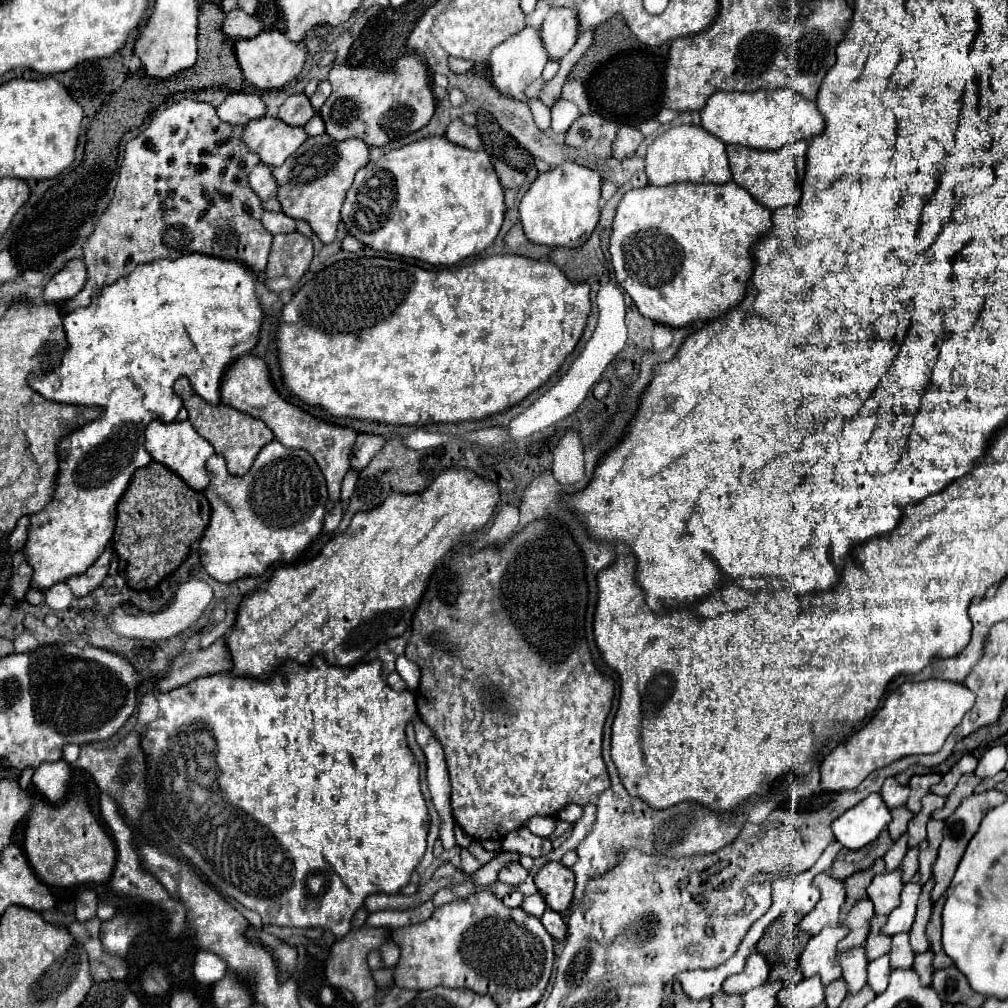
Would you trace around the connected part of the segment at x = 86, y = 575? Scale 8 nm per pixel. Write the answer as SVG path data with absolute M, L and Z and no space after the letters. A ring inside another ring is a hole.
M105 550L83 574L79 576L71 576L67 580L67 584L71 586L75 596L85 596L91 590L95 590L97 586L101 586L101 582L105 580L107 572L109 572L109 562L111 562L111 552Z

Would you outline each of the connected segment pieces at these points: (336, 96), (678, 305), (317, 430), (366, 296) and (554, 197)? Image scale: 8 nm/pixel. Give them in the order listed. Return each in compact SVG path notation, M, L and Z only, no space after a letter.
M407 52L393 60L389 68L363 68L363 66L347 66L333 64L329 70L329 82L333 84L333 92L321 108L321 116L327 126L327 134L335 140L361 138L369 146L385 146L391 140L405 138L417 130L421 130L435 114L435 96L431 90L429 68L417 52Z
M681 182L681 184L669 184L669 186L645 186L639 190L629 190L619 206L617 206L617 214L615 214L615 222L613 222L613 232L611 232L611 262L615 268L615 276L619 286L623 286L623 290L633 298L637 310L649 318L655 320L657 324L665 324L671 328L683 328L689 326L691 322L709 322L713 318L719 318L721 314L725 314L731 306L737 304L737 300L743 298L745 294L745 284L751 276L753 270L753 258L751 258L751 250L749 246L761 236L765 234L765 230L771 230L773 222L771 222L771 212L759 204L747 190L743 190L741 186L737 186L735 182L727 182L727 184L691 184L691 182Z
M245 356L231 366L231 370L225 376L223 386L221 386L221 402L229 404L235 410L241 410L245 414L251 414L251 416L263 420L273 430L275 438L283 446L307 450L315 458L315 462L319 464L319 468L327 480L329 502L333 504L339 500L343 476L349 470L349 456L351 456L353 444L359 436L355 428L325 422L321 418L311 416L309 412L301 410L299 406L287 402L273 386L267 362L263 358L257 358L257 356Z
M497 254L481 258L473 264L457 268L426 270L415 264L387 258L349 258L335 262L321 272L317 272L303 288L299 288L291 302L285 304L279 318L279 360L285 386L291 394L301 398L311 406L321 406L333 416L349 416L361 420L375 420L395 426L427 426L437 422L461 422L461 420L479 420L491 414L503 412L509 406L521 402L535 388L545 384L565 362L565 358L575 350L585 322L591 310L589 284L571 282L559 266L549 260L529 260L513 254Z
M565 162L549 172L543 172L531 188L525 192L519 204L519 216L523 232L529 242L545 246L581 248L581 238L589 238L599 220L599 196L601 176L595 170L583 168L573 162Z

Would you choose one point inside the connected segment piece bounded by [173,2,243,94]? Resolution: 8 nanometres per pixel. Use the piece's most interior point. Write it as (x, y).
(216, 65)

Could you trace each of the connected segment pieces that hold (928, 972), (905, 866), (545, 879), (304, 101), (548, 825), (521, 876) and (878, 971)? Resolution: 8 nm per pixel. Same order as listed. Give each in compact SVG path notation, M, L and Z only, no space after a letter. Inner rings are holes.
M927 952L917 954L915 956L915 962L913 962L913 970L917 972L921 984L923 986L929 986L931 984L931 976L933 976L933 970L931 970L931 954L927 954Z
M909 848L909 850L907 850L907 854L905 854L903 862L901 862L901 872L903 872L903 884L911 882L913 874L917 872L917 866L919 866L919 862L917 862L917 856L919 856L919 848Z
M549 862L539 870L539 874L535 874L535 886L551 910L561 914L569 910L575 890L573 870L561 862Z
M303 92L291 94L279 108L279 118L293 126L305 126L313 114L315 114L315 110Z
M531 818L531 822L527 822L527 828L541 838L549 838L555 832L557 826L557 818Z
M519 862L503 866L501 872L499 872L499 880L503 884L509 884L509 886L519 886L525 878L527 878L527 870Z
M887 954L869 962L867 966L867 984L869 988L879 996L883 994L883 990L887 988L887 974L891 972L889 968L889 962L887 962Z

